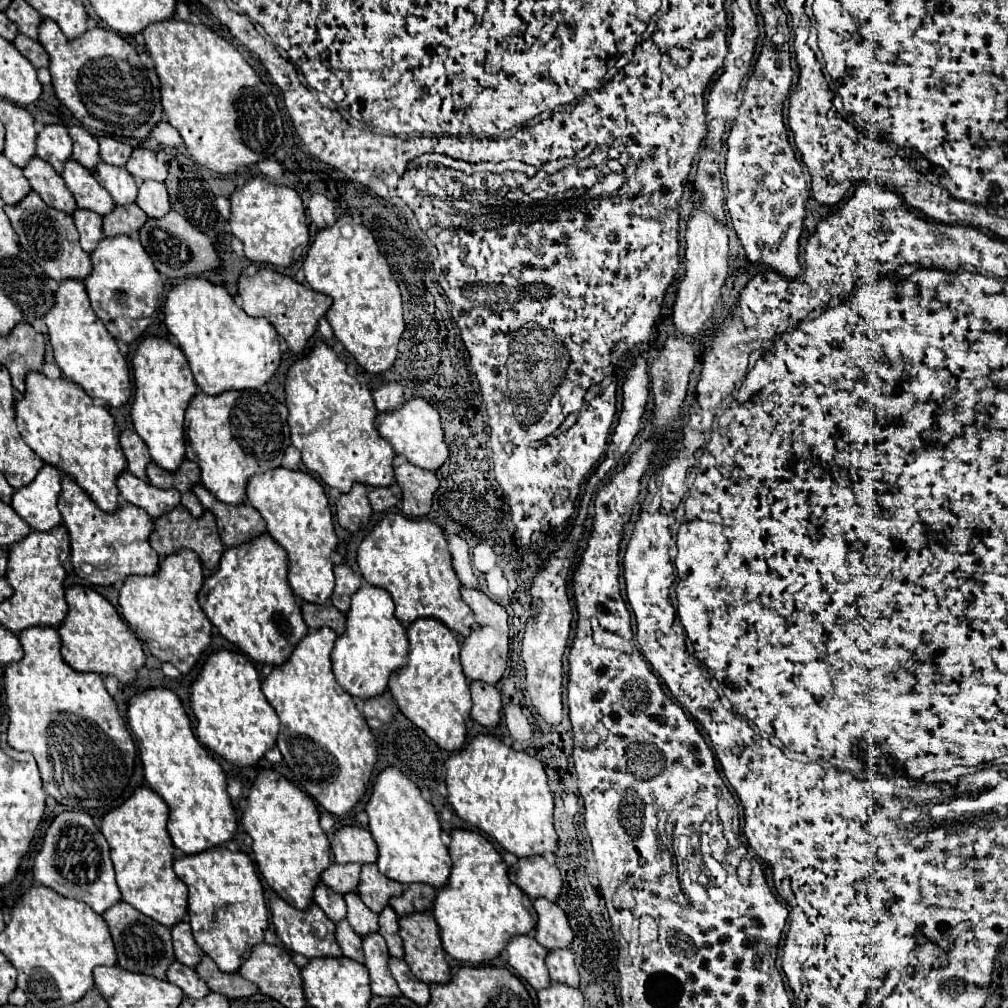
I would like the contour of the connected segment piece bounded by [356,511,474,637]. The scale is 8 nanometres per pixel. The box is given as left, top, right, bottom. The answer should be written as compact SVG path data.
M388 511L358 545L358 567L362 577L386 589L396 605L396 617L408 625L418 617L432 617L446 627L468 637L474 625L470 607L460 597L460 581L452 569L448 543L442 529L428 519L410 519L398 511Z

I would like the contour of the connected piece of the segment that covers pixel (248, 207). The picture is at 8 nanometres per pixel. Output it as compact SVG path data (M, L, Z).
M252 177L230 195L230 227L242 241L244 255L256 263L290 267L306 249L310 235L300 195L286 187L268 183L264 177Z

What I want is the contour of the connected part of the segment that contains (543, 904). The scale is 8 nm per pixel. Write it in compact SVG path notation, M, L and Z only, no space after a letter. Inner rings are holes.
M544 897L534 899L534 909L538 913L538 923L534 929L534 937L538 939L538 943L546 949L570 947L574 933L568 925L566 913L556 903L546 901Z

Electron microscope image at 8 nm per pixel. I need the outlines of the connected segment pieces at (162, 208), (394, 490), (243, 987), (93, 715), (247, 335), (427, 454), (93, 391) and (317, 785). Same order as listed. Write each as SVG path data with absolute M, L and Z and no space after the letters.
M144 181L144 183L140 183L136 205L148 217L164 217L170 211L168 193L166 193L164 183L158 183L158 181Z
M392 483L388 487L372 487L368 493L368 501L370 501L372 509L378 513L398 505L400 499L402 499L402 493L400 493L400 487L396 483Z
M202 955L200 963L194 967L198 977L202 977L202 981L206 981L206 985L220 995L226 995L228 999L236 999L236 997L248 997L252 993L256 993L256 985L252 981L246 981L240 973L224 973L216 967L216 963L208 957Z
M32 627L18 633L24 657L4 669L4 689L8 695L8 745L16 751L30 751L38 763L44 789L62 805L72 809L92 809L112 803L134 769L136 745L114 699L108 695L98 673L74 673L60 655L60 637L54 627Z
M188 277L180 281L176 287L172 287L166 295L164 315L166 315L164 323L168 331L178 339L180 349L188 357L196 385L200 387L200 391L208 395L218 395L228 389L258 389L276 373L280 365L282 351L280 351L276 329L262 317L246 315L234 303L232 295L224 287L214 285L204 277Z
M412 397L412 399L404 401L404 405L400 405L394 411L378 413L374 419L374 427L392 445L394 453L402 453L410 463L414 463L422 469L436 471L448 457L448 445L444 443L444 431L440 425L440 415L422 397Z
M80 279L60 281L58 291L54 293L54 305L48 309L44 323L54 349L54 361L58 363L64 377L78 383L90 397L102 399L112 407L120 407L128 401L132 385L126 359L118 351L114 337L92 311L84 283Z
M318 629L302 637L302 641L298 641L298 645L292 649L288 661L284 661L282 665L274 665L270 675L264 677L262 693L278 713L280 731L276 747L280 749L284 763L294 771L294 777L300 783L300 787L310 797L314 797L328 813L344 815L364 795L378 755L376 755L376 741L362 713L358 713L352 697L336 683L332 675L330 651L334 647L334 641L336 633L332 629Z

